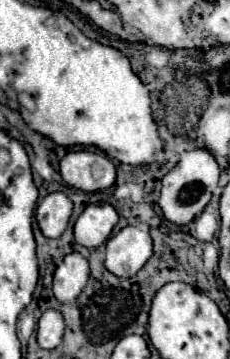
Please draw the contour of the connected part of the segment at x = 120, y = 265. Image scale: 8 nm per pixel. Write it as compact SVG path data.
M127 225L107 241L105 267L117 277L133 277L153 255L149 231Z

